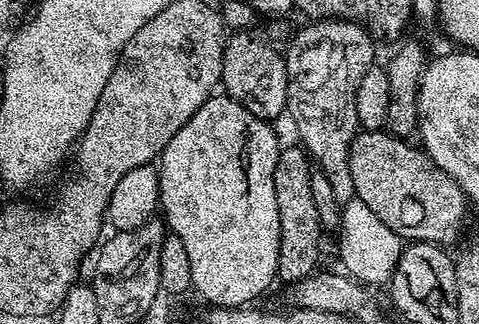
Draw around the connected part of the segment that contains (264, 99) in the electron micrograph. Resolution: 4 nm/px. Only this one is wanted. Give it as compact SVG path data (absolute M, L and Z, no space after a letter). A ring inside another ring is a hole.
M239 31L228 36L227 44L223 46L221 85L226 96L241 103L245 111L268 123L274 122L274 117L283 117L287 108L286 81L286 63L280 50L278 53L269 42L254 37L251 31Z

